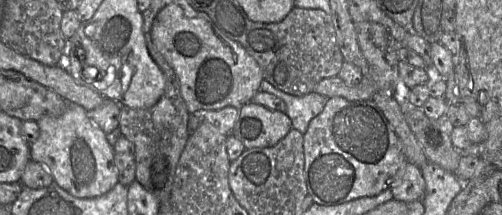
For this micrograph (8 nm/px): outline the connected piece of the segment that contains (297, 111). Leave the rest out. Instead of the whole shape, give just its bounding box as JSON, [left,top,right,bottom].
[260,79,327,134]

